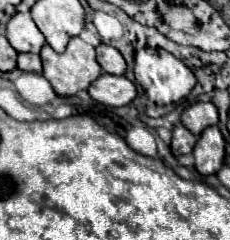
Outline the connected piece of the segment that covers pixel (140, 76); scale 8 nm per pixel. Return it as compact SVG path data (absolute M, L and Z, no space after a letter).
M144 47L136 51L136 81L156 105L170 105L186 97L196 85L194 73L172 53Z

